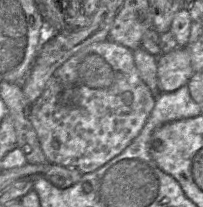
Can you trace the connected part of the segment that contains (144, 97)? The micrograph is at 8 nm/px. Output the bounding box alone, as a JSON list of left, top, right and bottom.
[30,39,155,174]

